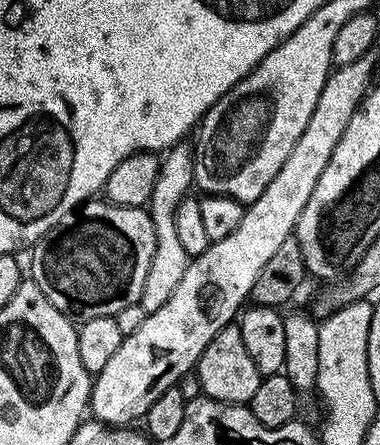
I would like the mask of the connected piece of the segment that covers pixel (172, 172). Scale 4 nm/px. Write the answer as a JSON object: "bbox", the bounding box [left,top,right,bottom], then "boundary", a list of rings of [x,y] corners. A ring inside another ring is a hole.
{"bbox":[139,142,194,314],"boundary":[[[181,142],[163,153],[158,170],[158,182],[154,182],[154,194],[146,205],[148,217],[152,219],[154,226],[156,245],[154,246],[154,258],[150,258],[150,270],[146,274],[146,283],[142,285],[142,294],[140,295],[139,303],[145,314],[154,310],[162,310],[162,305],[170,302],[170,294],[174,294],[174,289],[178,287],[178,281],[182,279],[182,274],[186,274],[186,266],[190,258],[176,233],[174,210],[178,210],[178,202],[182,202],[185,196],[189,195],[194,184],[192,149],[191,143]]]}

